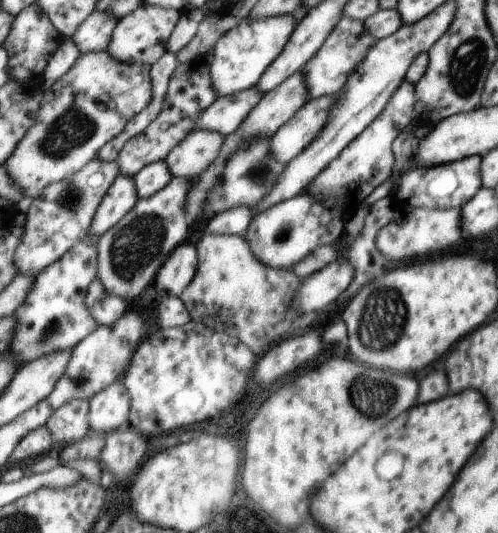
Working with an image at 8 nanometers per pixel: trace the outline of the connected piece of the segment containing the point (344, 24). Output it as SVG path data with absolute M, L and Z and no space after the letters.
M341 17L333 27L333 31L329 33L329 37L319 47L319 51L300 67L307 98L317 99L339 92L348 83L348 77L356 71L375 43L376 40L369 34L363 20Z

